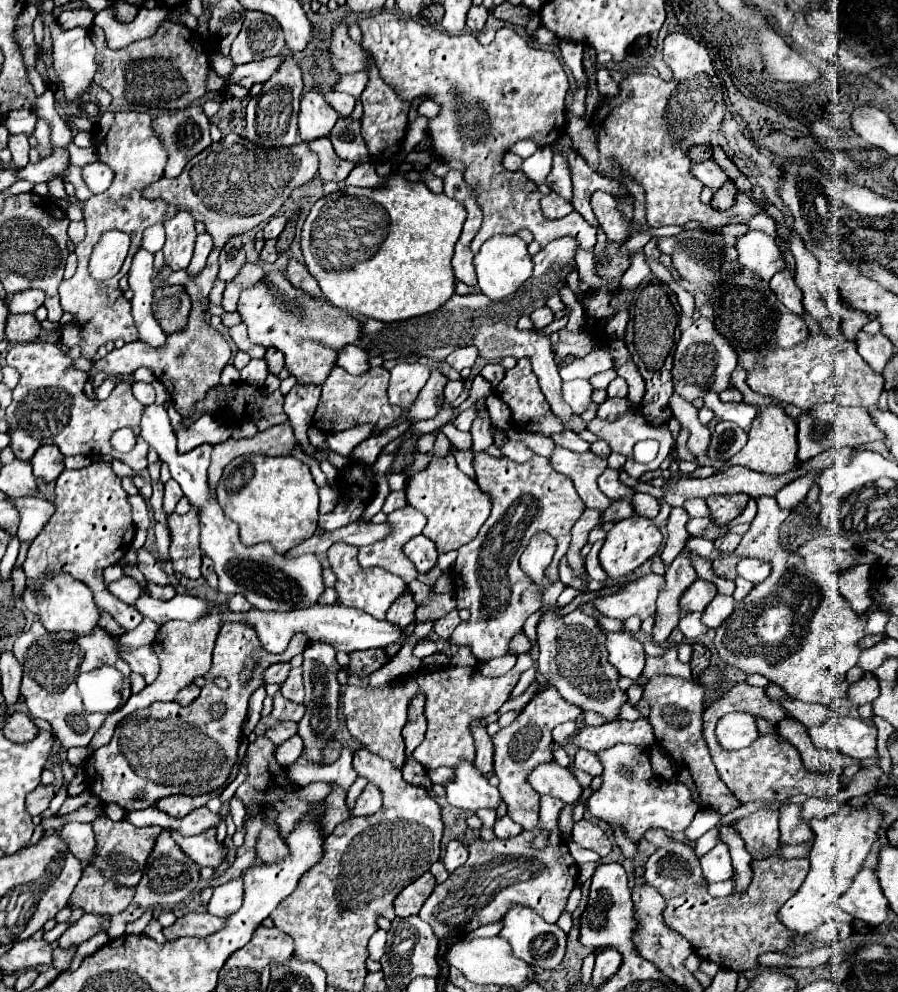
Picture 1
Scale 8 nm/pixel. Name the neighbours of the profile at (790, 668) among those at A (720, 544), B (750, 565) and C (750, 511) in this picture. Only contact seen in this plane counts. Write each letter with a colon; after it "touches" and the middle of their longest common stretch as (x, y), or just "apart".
A: touches (737, 545)
B: touches (765, 560)
C: touches (756, 510)

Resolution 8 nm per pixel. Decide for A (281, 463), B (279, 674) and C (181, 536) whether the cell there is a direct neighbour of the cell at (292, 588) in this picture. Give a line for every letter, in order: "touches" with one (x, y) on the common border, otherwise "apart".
A: touches (238, 529)
B: apart
C: touches (199, 529)

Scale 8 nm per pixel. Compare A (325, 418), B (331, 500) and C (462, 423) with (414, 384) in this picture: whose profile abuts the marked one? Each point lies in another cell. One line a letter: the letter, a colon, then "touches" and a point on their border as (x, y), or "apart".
A: touches (388, 398)
B: apart
C: apart

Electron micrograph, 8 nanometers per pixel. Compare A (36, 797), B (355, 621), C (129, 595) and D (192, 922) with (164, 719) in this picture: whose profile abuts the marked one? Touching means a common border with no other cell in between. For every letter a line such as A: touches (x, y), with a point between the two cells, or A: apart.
A: apart
B: touches (258, 636)
C: apart
D: apart

